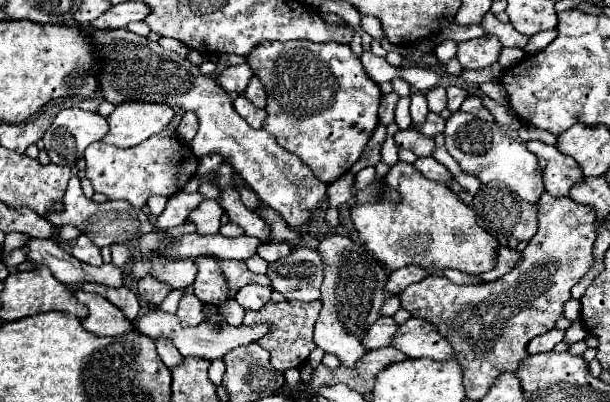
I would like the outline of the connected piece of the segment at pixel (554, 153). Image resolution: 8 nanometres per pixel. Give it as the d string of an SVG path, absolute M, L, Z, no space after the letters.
M527 141L525 145L531 153L547 161L547 167L543 173L543 185L551 195L559 195L559 197L569 195L571 185L583 179L579 165L571 157L563 155L557 145L547 145L543 141Z

